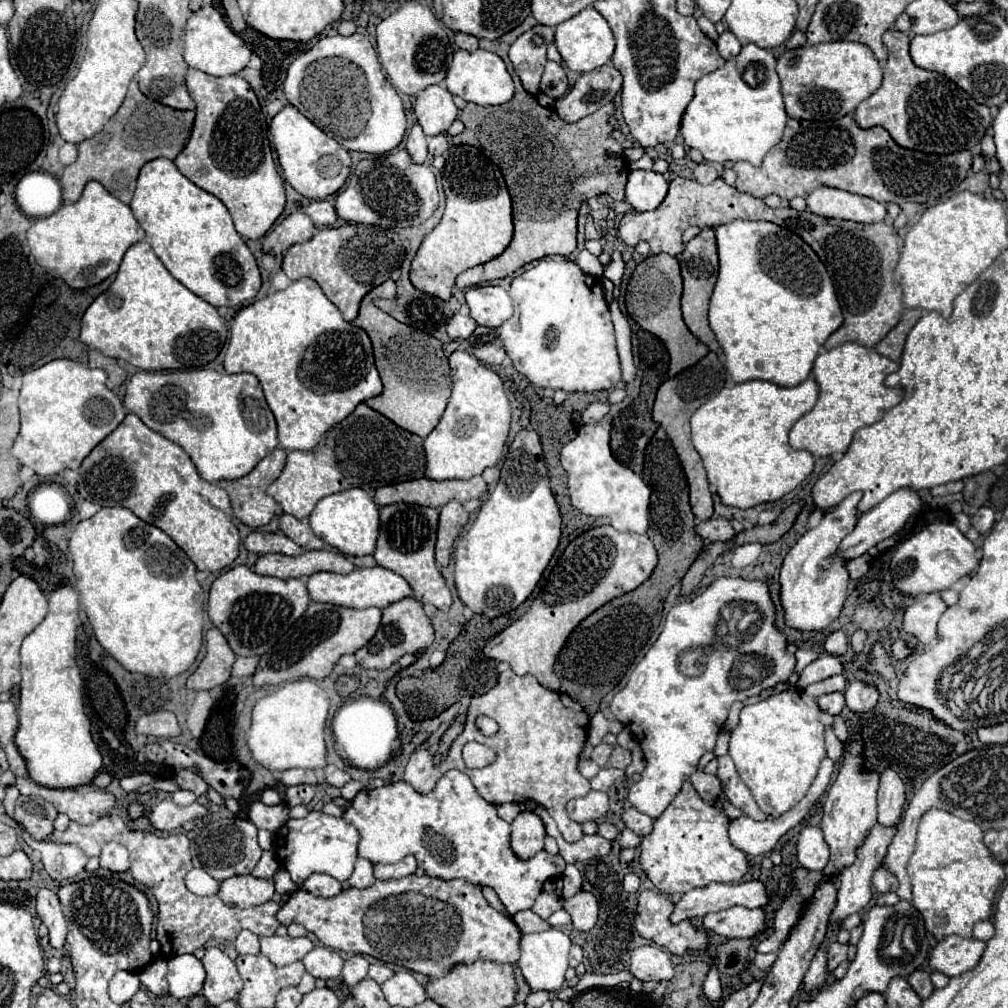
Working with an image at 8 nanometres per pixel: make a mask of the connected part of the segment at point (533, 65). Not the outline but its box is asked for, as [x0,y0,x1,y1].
[509,24,553,94]

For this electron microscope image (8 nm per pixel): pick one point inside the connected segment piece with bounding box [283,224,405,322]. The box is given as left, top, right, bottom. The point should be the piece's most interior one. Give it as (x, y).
(347, 261)

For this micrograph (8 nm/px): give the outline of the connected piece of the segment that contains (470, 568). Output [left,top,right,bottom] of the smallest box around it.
[455,428,561,618]

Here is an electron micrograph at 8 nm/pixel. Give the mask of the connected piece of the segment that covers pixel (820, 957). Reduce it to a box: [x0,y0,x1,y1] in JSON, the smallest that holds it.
[803,948,829,992]

